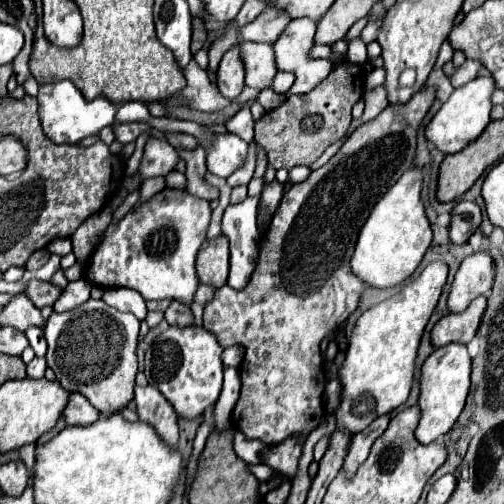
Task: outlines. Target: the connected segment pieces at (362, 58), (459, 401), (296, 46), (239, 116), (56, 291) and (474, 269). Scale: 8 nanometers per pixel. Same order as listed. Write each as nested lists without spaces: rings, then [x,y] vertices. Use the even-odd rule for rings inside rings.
[[[351,40],[349,42],[349,52],[347,52],[347,60],[353,64],[365,64],[367,62],[367,50],[365,44],[361,40]]]
[[[457,342],[445,344],[425,360],[421,368],[421,396],[419,396],[421,420],[415,430],[417,440],[421,444],[429,444],[437,440],[457,422],[469,394],[469,376],[471,376],[471,358],[467,354],[465,344],[457,344]]]
[[[297,18],[287,26],[287,32],[283,32],[283,36],[279,36],[279,40],[273,44],[277,68],[295,74],[293,88],[285,94],[286,97],[311,92],[332,70],[330,60],[309,56],[315,30],[315,20]]]
[[[257,98],[245,102],[245,106],[225,124],[225,128],[227,128],[229,132],[237,134],[237,136],[243,138],[245,142],[253,142],[253,124],[255,124],[255,122],[253,122],[251,112],[249,112],[249,108],[251,108],[253,102],[257,102]]]
[[[29,282],[29,286],[25,288],[25,294],[31,298],[31,302],[37,306],[37,308],[43,308],[43,306],[53,306],[55,300],[61,296],[61,288],[55,286],[53,282]]]
[[[489,250],[469,254],[455,274],[449,292],[449,310],[461,312],[475,296],[491,292],[491,286],[493,286],[493,260]]]

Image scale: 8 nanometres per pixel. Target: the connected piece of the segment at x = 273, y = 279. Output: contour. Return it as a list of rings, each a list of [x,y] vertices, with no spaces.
[[[425,86],[413,94],[407,104],[389,104],[377,118],[361,124],[325,166],[313,170],[305,182],[293,184],[263,234],[259,260],[247,286],[241,290],[221,286],[215,292],[215,300],[205,306],[203,328],[211,332],[223,348],[233,344],[245,346],[245,360],[239,366],[241,396],[231,422],[247,440],[261,440],[267,446],[275,446],[293,434],[309,434],[323,420],[323,390],[327,380],[321,368],[319,346],[323,338],[335,332],[359,306],[365,284],[349,266],[359,230],[379,196],[413,166],[417,128],[435,102],[435,94],[437,90],[433,86]]]

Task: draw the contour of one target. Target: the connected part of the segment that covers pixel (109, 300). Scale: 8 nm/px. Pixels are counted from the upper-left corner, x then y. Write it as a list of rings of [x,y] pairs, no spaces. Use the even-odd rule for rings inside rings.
[[[109,288],[109,290],[103,292],[103,302],[107,306],[113,306],[113,308],[123,310],[123,312],[129,310],[139,320],[145,320],[145,316],[147,316],[143,296],[135,290],[131,290],[131,288]]]

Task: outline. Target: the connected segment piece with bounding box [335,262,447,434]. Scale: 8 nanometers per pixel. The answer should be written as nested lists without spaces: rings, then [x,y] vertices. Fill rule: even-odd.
[[[431,262],[419,278],[401,288],[395,296],[375,304],[359,316],[353,328],[351,344],[345,362],[339,370],[339,382],[343,386],[341,404],[335,410],[337,428],[345,428],[351,434],[361,432],[373,422],[375,414],[389,414],[399,408],[407,398],[415,378],[415,358],[423,330],[433,314],[441,290],[447,280],[447,264]]]

